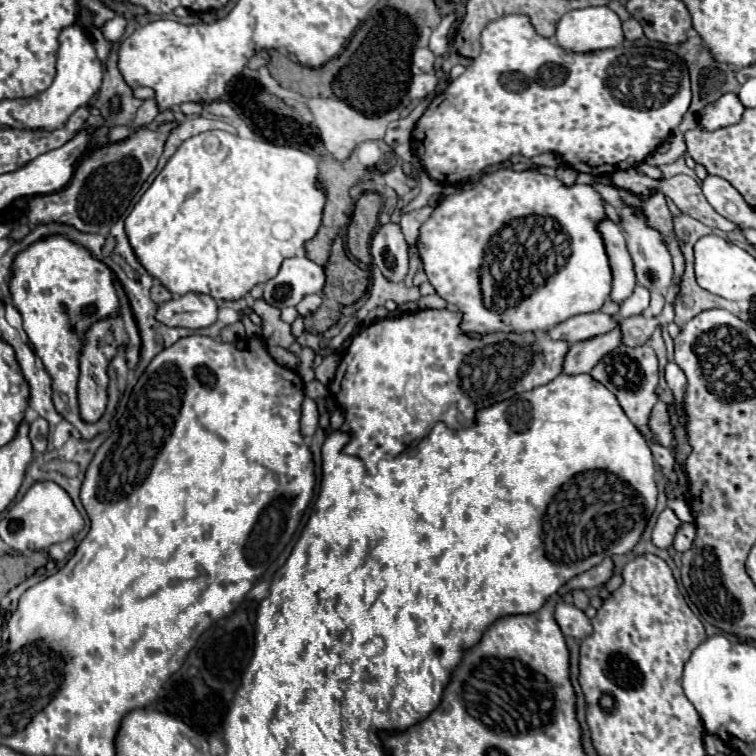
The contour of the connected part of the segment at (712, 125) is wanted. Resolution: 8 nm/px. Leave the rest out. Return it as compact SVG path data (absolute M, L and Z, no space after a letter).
M735 92L723 94L715 104L707 104L699 122L703 122L703 130L719 130L731 124L737 124L743 114L743 104Z

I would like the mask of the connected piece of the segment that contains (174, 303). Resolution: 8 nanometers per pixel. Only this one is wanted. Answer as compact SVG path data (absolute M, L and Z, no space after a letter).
M183 294L161 304L155 318L167 326L205 328L217 320L217 302L207 294Z

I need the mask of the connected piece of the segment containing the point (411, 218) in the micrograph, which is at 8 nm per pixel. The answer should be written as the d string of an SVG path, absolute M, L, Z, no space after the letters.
M423 206L423 208L419 208L419 210L411 210L411 212L403 214L403 218L401 218L401 228L403 228L403 234L405 234L407 244L415 244L415 242L417 242L419 228L421 228L421 224L431 216L431 212L433 212L431 206Z

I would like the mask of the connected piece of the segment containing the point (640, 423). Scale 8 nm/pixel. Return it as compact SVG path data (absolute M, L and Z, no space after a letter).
M619 344L615 350L611 350L607 356L603 356L603 360L599 360L599 364L591 370L591 376L595 380L599 380L603 386L607 386L619 400L621 408L625 410L625 414L629 416L629 420L637 426L637 430L641 432L641 436L647 440L651 452L653 452L653 458L655 462L659 464L659 468L663 470L665 476L669 476L671 468L673 468L673 454L669 448L661 446L657 440L655 440L655 434L651 432L649 428L649 418L651 418L651 410L653 406L657 404L657 386L659 386L659 364L657 364L657 356L655 356L655 350L649 346L649 344L643 344L643 346L625 346L625 344Z

